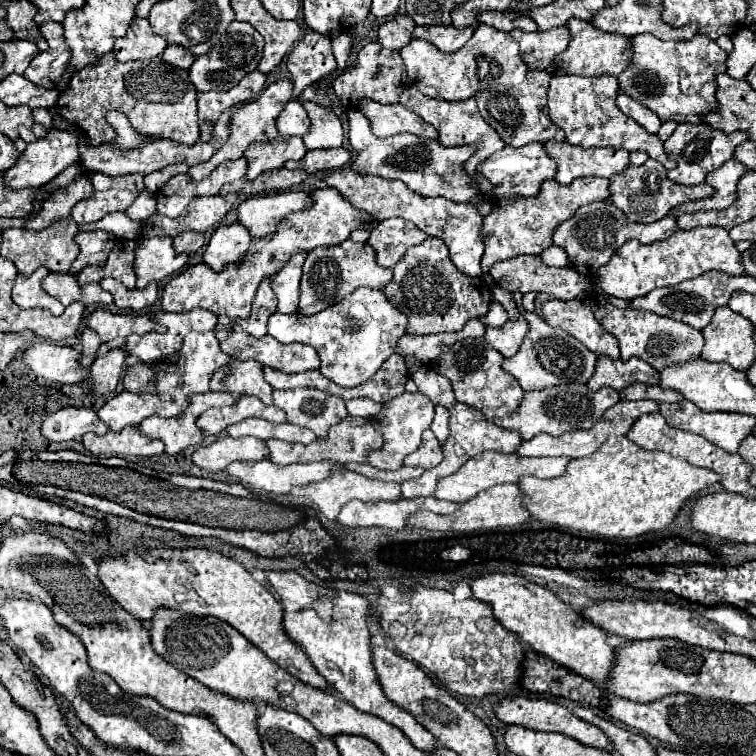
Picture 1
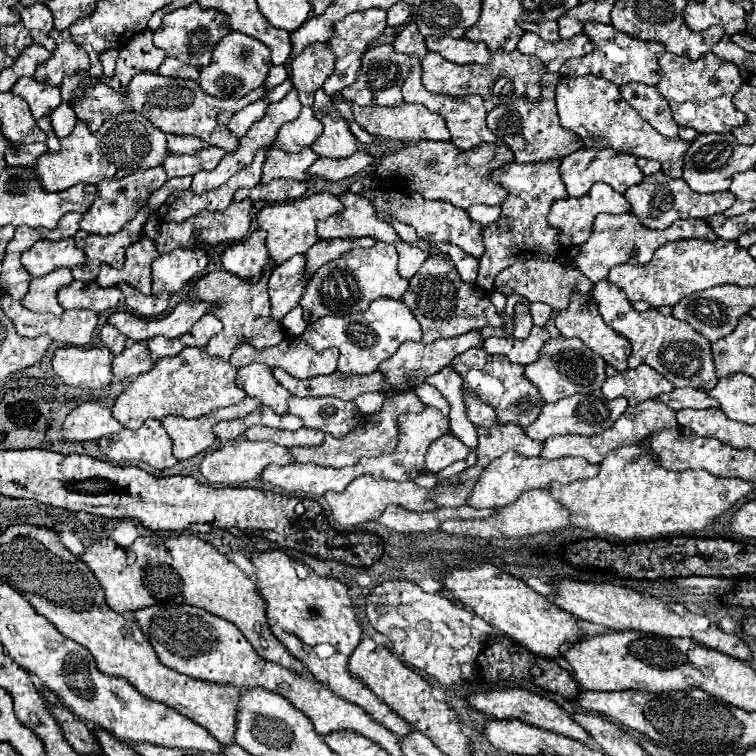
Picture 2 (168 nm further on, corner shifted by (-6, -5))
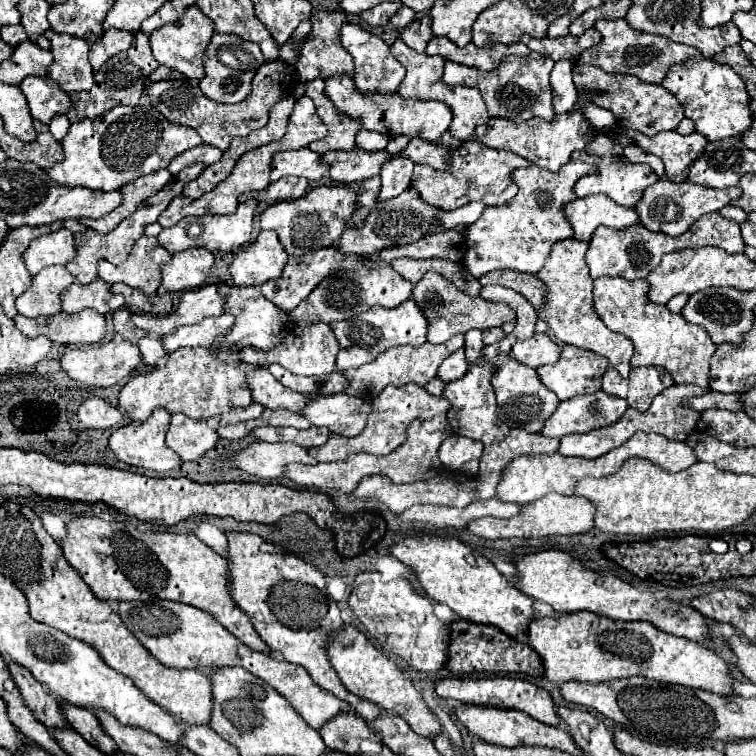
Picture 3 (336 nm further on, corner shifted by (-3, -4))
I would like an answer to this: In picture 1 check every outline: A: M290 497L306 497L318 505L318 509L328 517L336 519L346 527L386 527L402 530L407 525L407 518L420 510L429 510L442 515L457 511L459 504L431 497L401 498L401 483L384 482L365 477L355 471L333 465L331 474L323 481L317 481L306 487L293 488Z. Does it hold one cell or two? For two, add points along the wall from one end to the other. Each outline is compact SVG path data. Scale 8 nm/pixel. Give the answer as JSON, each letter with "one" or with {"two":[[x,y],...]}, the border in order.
{"A":{"two":[[401,498],[396,500],[377,499],[375,501],[348,500],[341,507],[338,516]]}}

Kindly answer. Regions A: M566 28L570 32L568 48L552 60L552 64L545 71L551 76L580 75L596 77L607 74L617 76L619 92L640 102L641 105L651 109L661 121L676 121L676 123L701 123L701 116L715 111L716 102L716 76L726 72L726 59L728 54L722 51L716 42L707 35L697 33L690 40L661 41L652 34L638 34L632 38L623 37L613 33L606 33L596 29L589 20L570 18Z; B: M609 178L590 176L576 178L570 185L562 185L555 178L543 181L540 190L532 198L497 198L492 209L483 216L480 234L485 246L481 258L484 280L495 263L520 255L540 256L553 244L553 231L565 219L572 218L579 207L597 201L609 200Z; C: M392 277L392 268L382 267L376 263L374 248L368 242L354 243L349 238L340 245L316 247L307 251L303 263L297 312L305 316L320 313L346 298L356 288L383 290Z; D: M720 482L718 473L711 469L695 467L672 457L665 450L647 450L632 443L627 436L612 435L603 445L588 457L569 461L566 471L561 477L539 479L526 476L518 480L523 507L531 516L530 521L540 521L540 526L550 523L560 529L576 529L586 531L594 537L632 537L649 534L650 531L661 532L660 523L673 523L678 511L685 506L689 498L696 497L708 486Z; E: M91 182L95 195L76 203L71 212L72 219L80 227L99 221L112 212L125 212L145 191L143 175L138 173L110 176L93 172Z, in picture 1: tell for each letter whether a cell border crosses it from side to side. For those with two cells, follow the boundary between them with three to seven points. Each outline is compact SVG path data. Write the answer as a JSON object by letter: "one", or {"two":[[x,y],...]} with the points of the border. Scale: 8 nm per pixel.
{"A":{"two":[[630,38],[629,42],[632,53],[630,62],[617,76]]},"B":"one","C":"one","D":"one","E":"one"}

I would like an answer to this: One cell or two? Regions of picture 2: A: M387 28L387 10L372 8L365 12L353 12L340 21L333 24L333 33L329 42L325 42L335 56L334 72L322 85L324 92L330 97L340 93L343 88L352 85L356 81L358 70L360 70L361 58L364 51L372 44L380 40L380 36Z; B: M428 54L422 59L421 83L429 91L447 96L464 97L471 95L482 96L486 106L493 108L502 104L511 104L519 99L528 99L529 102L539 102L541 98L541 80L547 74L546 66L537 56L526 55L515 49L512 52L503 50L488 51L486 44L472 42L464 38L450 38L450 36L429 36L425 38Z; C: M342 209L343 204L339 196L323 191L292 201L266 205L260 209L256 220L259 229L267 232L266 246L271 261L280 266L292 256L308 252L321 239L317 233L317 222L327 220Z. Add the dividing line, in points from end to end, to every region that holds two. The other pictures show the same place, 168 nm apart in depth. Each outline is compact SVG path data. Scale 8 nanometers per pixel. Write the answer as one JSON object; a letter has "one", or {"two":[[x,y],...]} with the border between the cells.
{"A":"one","B":{"two":[[490,51],[491,60],[487,66],[477,63],[456,63],[433,51],[429,52]]},"C":"one"}

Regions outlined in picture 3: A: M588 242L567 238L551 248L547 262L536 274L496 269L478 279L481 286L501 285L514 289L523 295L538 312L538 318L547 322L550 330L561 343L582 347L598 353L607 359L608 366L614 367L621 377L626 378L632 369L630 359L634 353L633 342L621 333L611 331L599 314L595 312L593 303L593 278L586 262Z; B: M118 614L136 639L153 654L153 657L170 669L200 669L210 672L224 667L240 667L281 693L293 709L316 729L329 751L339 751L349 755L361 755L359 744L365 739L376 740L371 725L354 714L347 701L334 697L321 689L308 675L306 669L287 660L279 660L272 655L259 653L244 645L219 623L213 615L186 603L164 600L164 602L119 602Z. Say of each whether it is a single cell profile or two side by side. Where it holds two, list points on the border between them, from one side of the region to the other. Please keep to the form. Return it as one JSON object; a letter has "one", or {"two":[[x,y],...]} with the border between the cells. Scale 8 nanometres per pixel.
{"A":{"two":[[535,276],[542,280],[547,290],[546,302],[539,312]]},"B":{"two":[[353,713],[341,712],[337,714],[318,732]]}}

